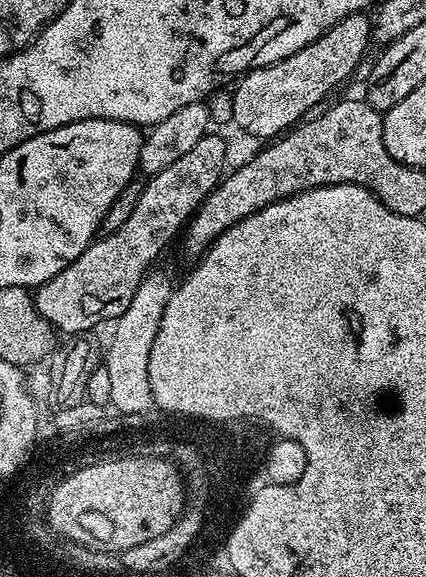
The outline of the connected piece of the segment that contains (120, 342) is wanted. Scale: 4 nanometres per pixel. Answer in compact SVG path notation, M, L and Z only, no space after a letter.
M154 266L139 282L139 290L135 290L135 298L131 298L131 306L123 310L123 314L112 321L113 337L109 340L109 348L103 352L103 366L111 381L111 398L109 404L114 413L139 415L154 407L151 394L151 382L147 374L147 362L151 342L155 342L155 334L159 330L159 322L163 318L163 310L175 287L175 280L162 266Z

